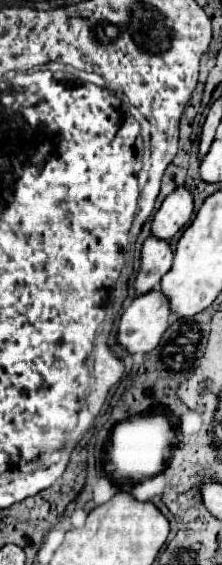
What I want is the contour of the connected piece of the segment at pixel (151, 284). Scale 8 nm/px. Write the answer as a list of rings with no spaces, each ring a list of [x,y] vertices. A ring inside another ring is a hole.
[[[149,236],[143,242],[141,250],[141,272],[135,280],[135,292],[143,294],[159,286],[161,278],[173,264],[173,248],[171,240],[155,240]]]

